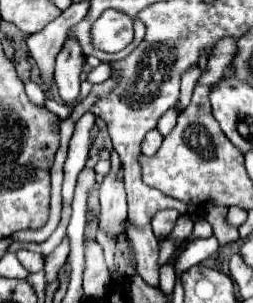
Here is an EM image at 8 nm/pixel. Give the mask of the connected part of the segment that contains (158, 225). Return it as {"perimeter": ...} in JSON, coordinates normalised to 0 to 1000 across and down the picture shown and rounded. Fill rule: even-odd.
{"perimeter":[[[680,690],[625,696],[609,710],[609,723],[601,723],[601,756],[609,756],[617,782],[648,789],[656,776],[672,776],[680,756],[688,756],[688,736],[704,729],[704,716],[711,716],[711,703],[704,696],[680,696]]]}

